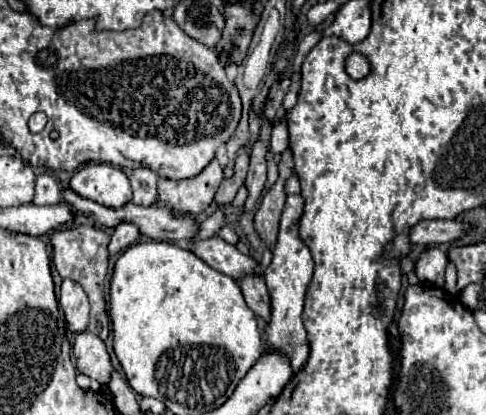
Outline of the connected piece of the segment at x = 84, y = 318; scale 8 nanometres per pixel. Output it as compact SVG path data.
M64 280L62 288L60 288L60 300L58 300L68 328L72 332L82 332L88 326L88 312L90 312L90 304L86 298L86 292L82 290L82 286L74 280Z

